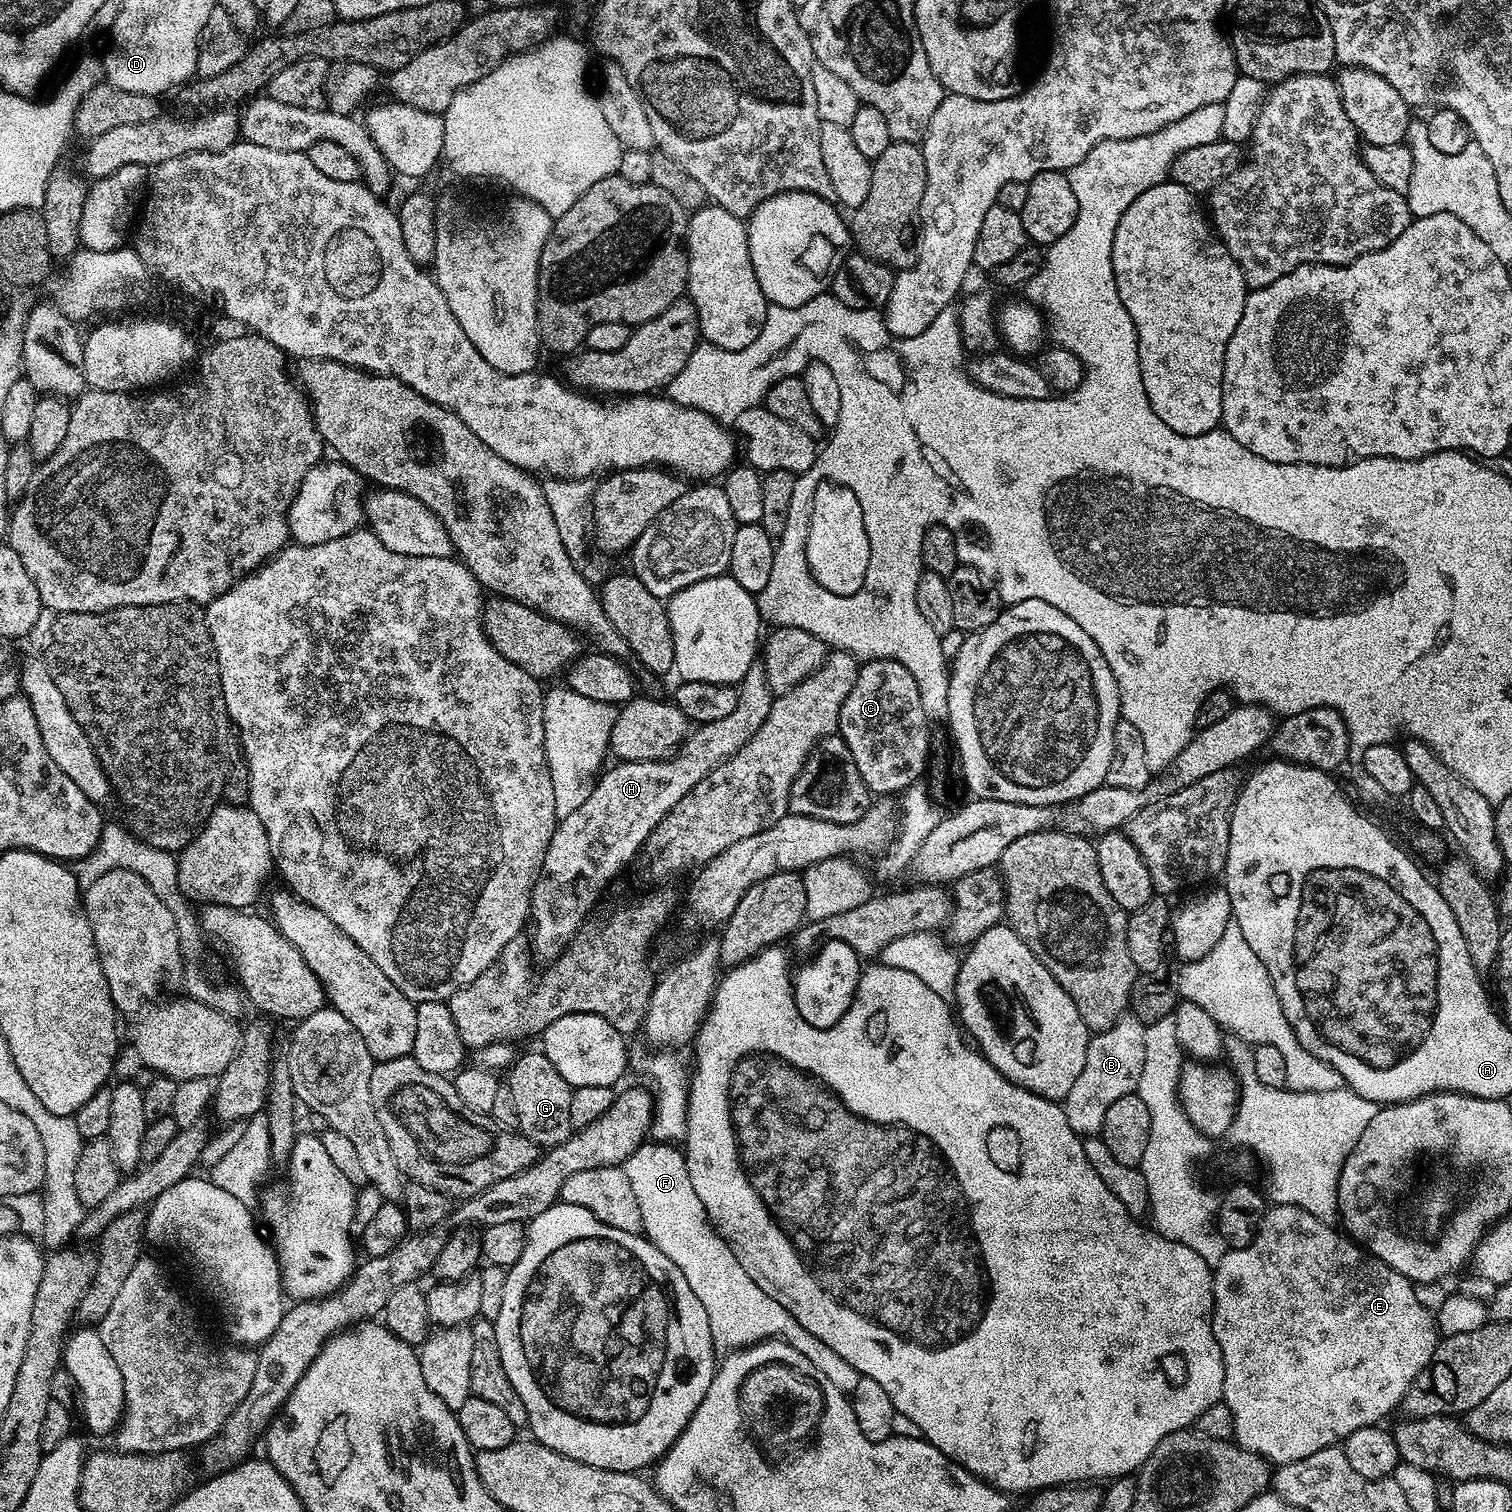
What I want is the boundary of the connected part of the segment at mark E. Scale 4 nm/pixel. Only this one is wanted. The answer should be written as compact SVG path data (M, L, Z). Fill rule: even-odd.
M1278 1204L1265 1211L1256 1237L1245 1248L1233 1248L1214 1266L1212 1273L1212 1329L1214 1338L1222 1350L1224 1367L1224 1394L1222 1402L1230 1406L1234 1414L1235 1443L1264 1457L1273 1465L1289 1464L1306 1458L1323 1448L1331 1448L1348 1439L1354 1430L1379 1425L1383 1416L1394 1413L1400 1407L1400 1399L1410 1390L1414 1378L1430 1362L1438 1343L1437 1317L1428 1313L1420 1301L1417 1285L1407 1280L1398 1270L1386 1266L1367 1247L1356 1243L1351 1235L1343 1236L1333 1225L1322 1222L1314 1214L1289 1204Z

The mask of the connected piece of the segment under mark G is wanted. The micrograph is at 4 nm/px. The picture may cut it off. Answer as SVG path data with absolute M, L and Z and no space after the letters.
M540 1050L528 1052L525 1056L517 1055L506 1075L506 1083L514 1094L518 1110L518 1131L544 1150L568 1141L574 1131L570 1122L573 1087L566 1082L566 1078L562 1078L562 1074L558 1074L558 1070L554 1070L550 1058L546 1058Z

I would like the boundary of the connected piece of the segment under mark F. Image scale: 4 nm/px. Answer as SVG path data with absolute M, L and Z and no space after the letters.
M645 1142L630 1154L622 1167L626 1178L630 1178L634 1198L638 1198L638 1208L642 1210L643 1235L682 1270L686 1282L690 1282L690 1290L694 1290L698 1302L706 1306L712 1344L717 1353L727 1354L760 1340L779 1338L809 1356L818 1370L829 1371L828 1363L834 1360L830 1346L809 1342L803 1326L742 1270L742 1262L734 1258L730 1246L708 1219L702 1198L698 1198L694 1186L690 1186L686 1158L675 1143Z

